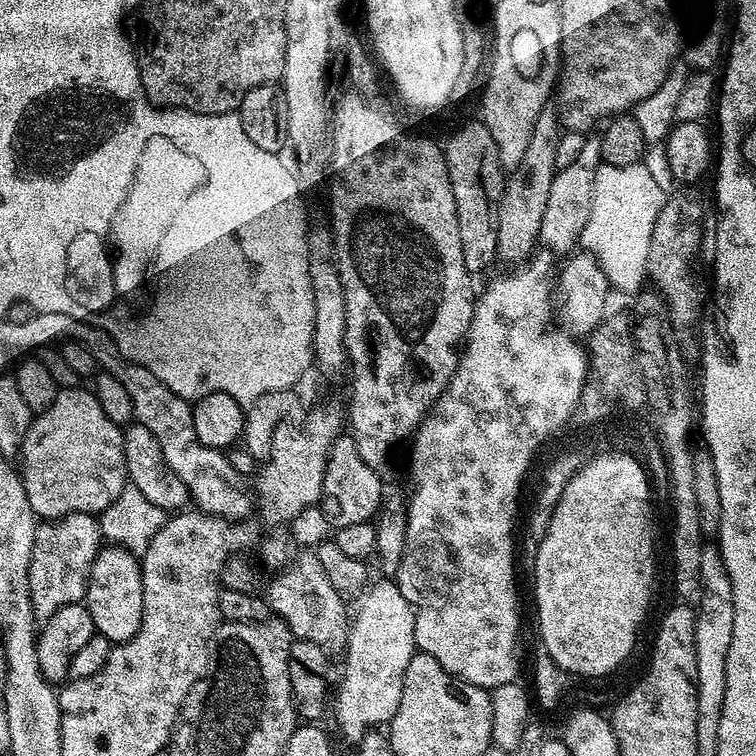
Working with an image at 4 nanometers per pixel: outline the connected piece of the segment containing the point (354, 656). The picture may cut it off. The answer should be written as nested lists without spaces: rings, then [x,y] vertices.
[[[396,583],[375,584],[359,597],[360,609],[357,612],[355,609],[348,646],[342,656],[344,677],[336,692],[336,724],[352,746],[359,745],[367,732],[387,725],[394,718],[398,702],[402,702],[406,666],[410,666],[410,658],[418,651],[414,638],[416,612],[410,602],[402,598]]]

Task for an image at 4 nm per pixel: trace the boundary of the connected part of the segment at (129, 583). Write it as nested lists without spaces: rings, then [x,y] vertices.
[[[119,546],[101,547],[86,581],[86,603],[99,635],[105,636],[113,645],[134,638],[138,626],[142,626],[144,609],[144,587],[137,553]]]

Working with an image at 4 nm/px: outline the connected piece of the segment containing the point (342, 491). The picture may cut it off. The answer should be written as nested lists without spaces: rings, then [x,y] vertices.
[[[351,434],[336,437],[331,448],[327,449],[328,460],[323,461],[324,477],[318,507],[324,512],[329,525],[333,529],[342,526],[355,526],[358,522],[369,522],[380,512],[386,488],[381,473],[370,470],[366,462],[362,462],[362,454],[358,454],[358,442],[354,442]]]

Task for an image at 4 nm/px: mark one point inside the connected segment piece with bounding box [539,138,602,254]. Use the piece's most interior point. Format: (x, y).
(568, 208)

